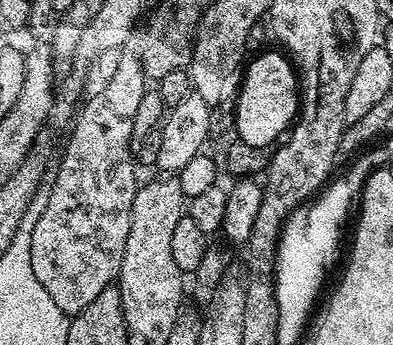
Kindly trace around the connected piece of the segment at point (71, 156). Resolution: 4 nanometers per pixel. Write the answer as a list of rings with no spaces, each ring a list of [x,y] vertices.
[[[132,47],[125,48],[120,54],[118,71],[99,87],[101,89],[92,98],[89,96],[75,114],[76,126],[64,145],[60,165],[55,166],[56,178],[50,191],[50,200],[38,223],[34,223],[34,240],[30,243],[31,262],[34,263],[34,275],[38,283],[46,287],[50,299],[54,299],[54,303],[58,303],[58,307],[62,307],[62,311],[69,315],[81,313],[90,307],[94,298],[106,291],[106,287],[113,285],[120,276],[122,255],[126,251],[126,235],[130,235],[134,195],[138,188],[138,165],[131,147],[131,131],[138,103],[146,90],[139,52]]]

